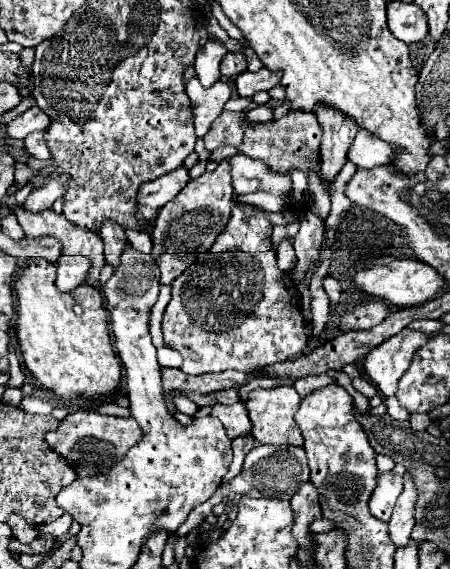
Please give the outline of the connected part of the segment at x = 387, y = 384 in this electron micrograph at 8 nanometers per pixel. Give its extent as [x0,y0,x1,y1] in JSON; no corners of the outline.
[364,328,430,396]

